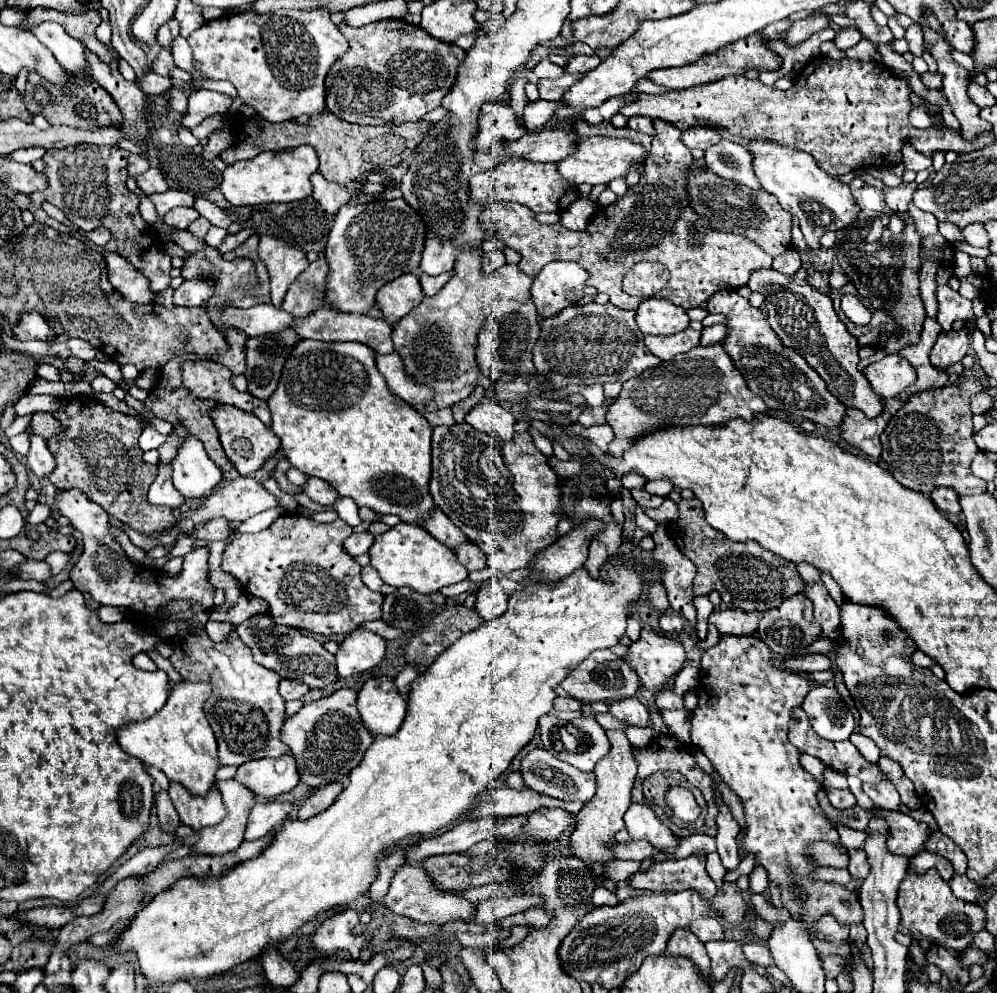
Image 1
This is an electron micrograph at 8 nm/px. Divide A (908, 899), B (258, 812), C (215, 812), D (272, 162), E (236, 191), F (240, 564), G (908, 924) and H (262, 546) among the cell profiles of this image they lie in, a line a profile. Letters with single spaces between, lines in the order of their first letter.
A G
B
C
D E
F H

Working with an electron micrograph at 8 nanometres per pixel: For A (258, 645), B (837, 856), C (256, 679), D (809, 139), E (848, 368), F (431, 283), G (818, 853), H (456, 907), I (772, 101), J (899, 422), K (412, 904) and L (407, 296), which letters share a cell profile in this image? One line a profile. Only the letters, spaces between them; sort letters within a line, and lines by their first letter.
A
B G
C
D I
E
F
H K
J
L

